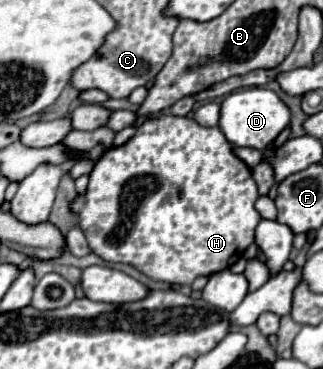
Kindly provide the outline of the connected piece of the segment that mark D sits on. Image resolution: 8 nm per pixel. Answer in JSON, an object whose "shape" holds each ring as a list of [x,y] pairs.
{"shape":[[[248,87],[248,89],[238,89],[224,97],[218,125],[232,145],[252,147],[262,151],[274,143],[280,131],[288,127],[288,123],[290,123],[290,109],[274,91],[262,87]]]}

